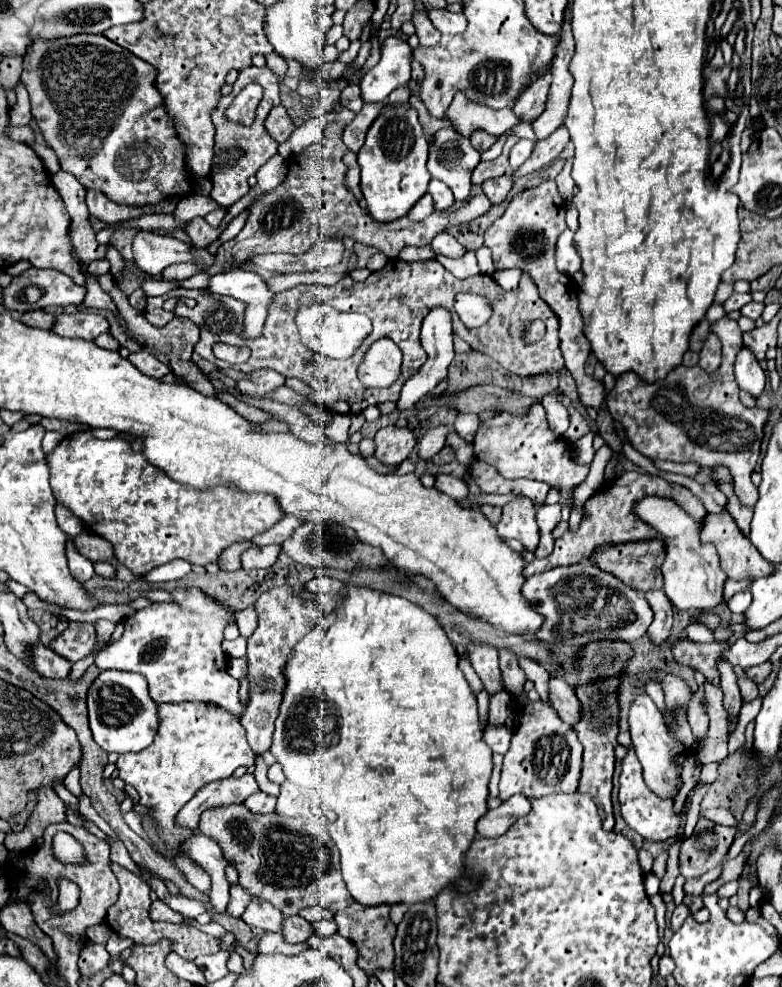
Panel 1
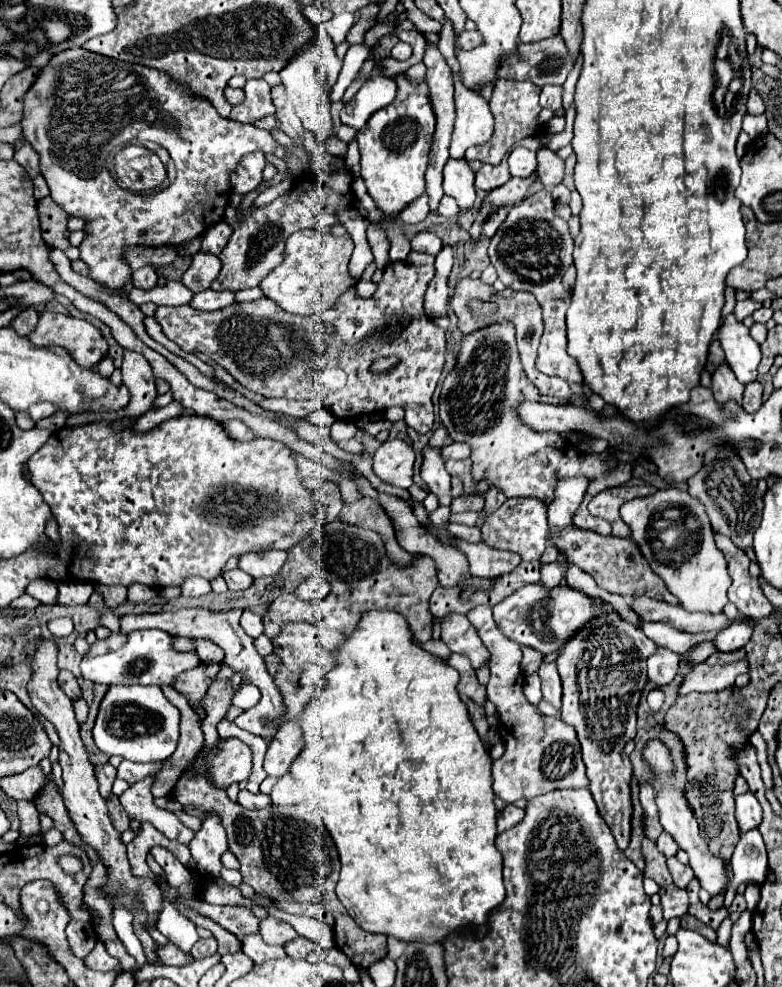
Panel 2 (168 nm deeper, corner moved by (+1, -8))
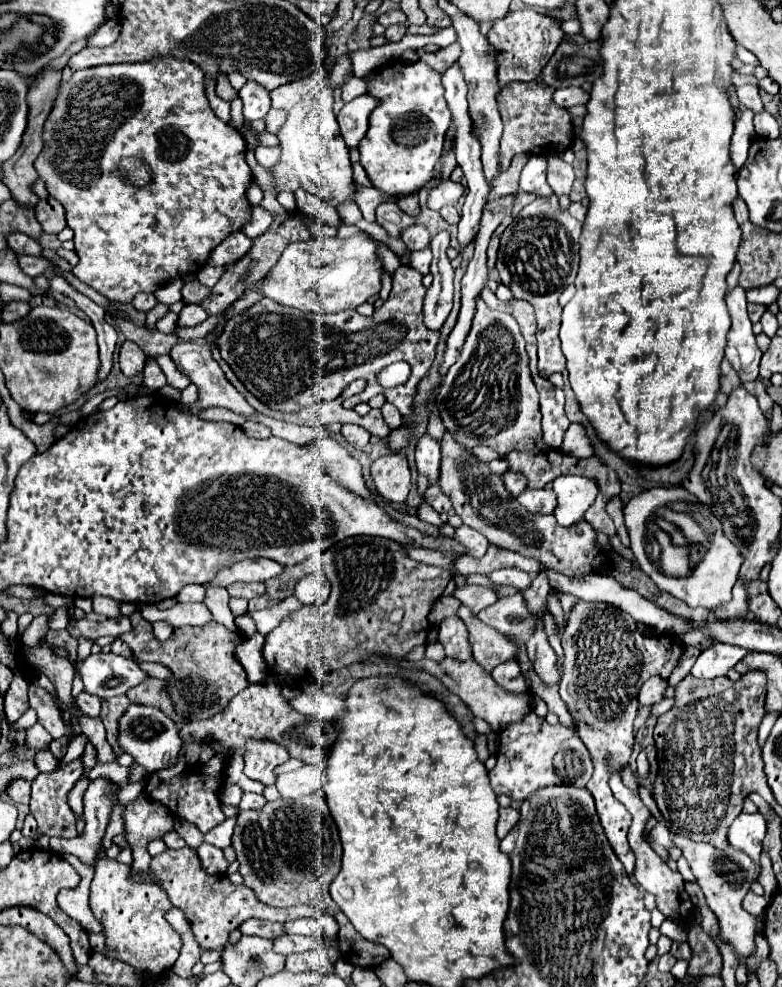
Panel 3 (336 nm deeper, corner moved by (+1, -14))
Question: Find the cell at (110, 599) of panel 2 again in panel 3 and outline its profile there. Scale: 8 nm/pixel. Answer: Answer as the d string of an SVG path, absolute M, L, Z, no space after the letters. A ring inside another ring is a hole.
M139 611L131 615L130 619L135 627L135 633L127 633L121 639L129 645L135 659L155 661L173 671L175 679L167 681L167 687L177 713L183 715L187 721L207 719L223 711L229 699L247 687L245 671L233 659L233 649L241 641L239 633L229 633L217 621L209 621L203 627L179 627L165 643L159 643L153 637L151 623L147 623L139 615Z

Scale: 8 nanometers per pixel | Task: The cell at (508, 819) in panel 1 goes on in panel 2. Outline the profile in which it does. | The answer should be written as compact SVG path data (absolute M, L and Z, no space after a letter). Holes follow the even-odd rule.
M517 805L503 807L499 811L499 815L497 815L497 829L499 829L499 833L515 827L523 817L525 817L525 811L521 807L517 807Z

